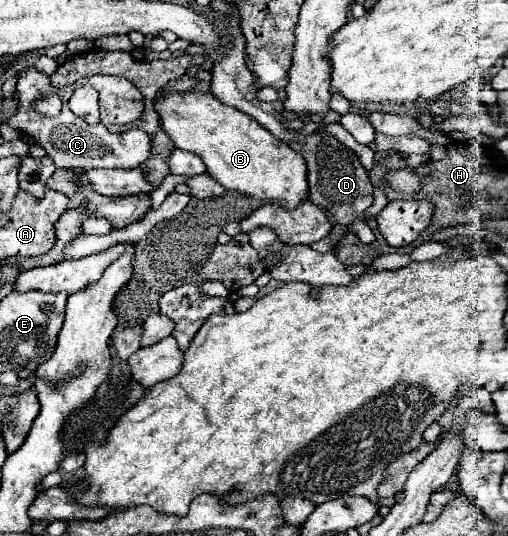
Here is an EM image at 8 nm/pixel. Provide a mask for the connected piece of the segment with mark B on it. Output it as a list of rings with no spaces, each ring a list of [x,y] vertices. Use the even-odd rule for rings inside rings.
[[[168,93],[158,101],[156,113],[162,119],[162,129],[170,135],[176,147],[200,155],[206,171],[224,189],[232,189],[284,209],[296,209],[308,199],[306,163],[302,155],[288,143],[274,139],[274,135],[246,113],[224,105],[212,93]]]

